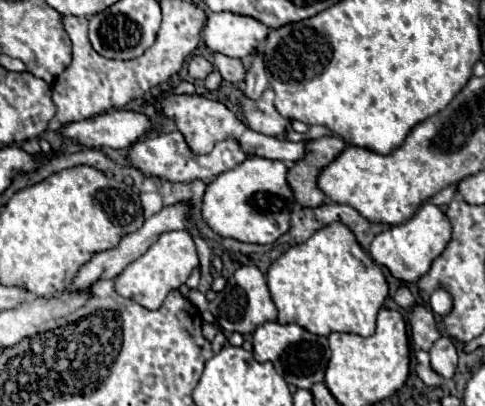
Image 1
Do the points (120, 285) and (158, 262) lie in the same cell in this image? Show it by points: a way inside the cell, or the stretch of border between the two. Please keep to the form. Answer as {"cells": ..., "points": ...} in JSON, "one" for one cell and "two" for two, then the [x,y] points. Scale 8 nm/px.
{"cells":"one","points":[[141,279]]}

